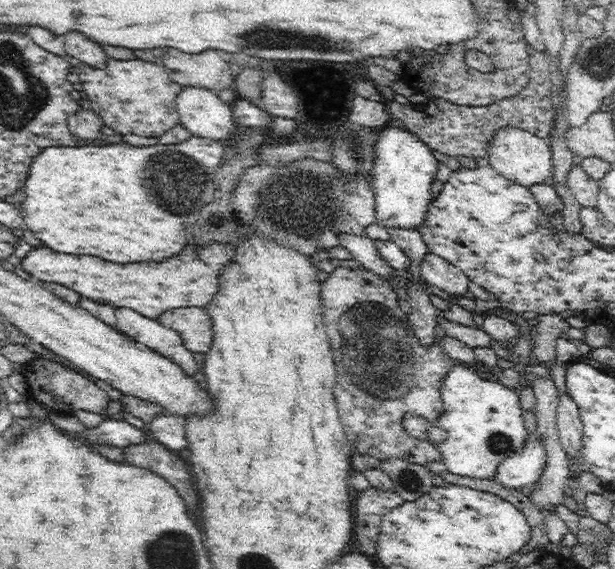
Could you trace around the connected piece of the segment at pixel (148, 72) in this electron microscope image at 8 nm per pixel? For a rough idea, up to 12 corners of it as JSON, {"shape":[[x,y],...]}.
{"shape":[[82,64],[78,88],[120,136],[180,124],[183,88],[164,67]]}

